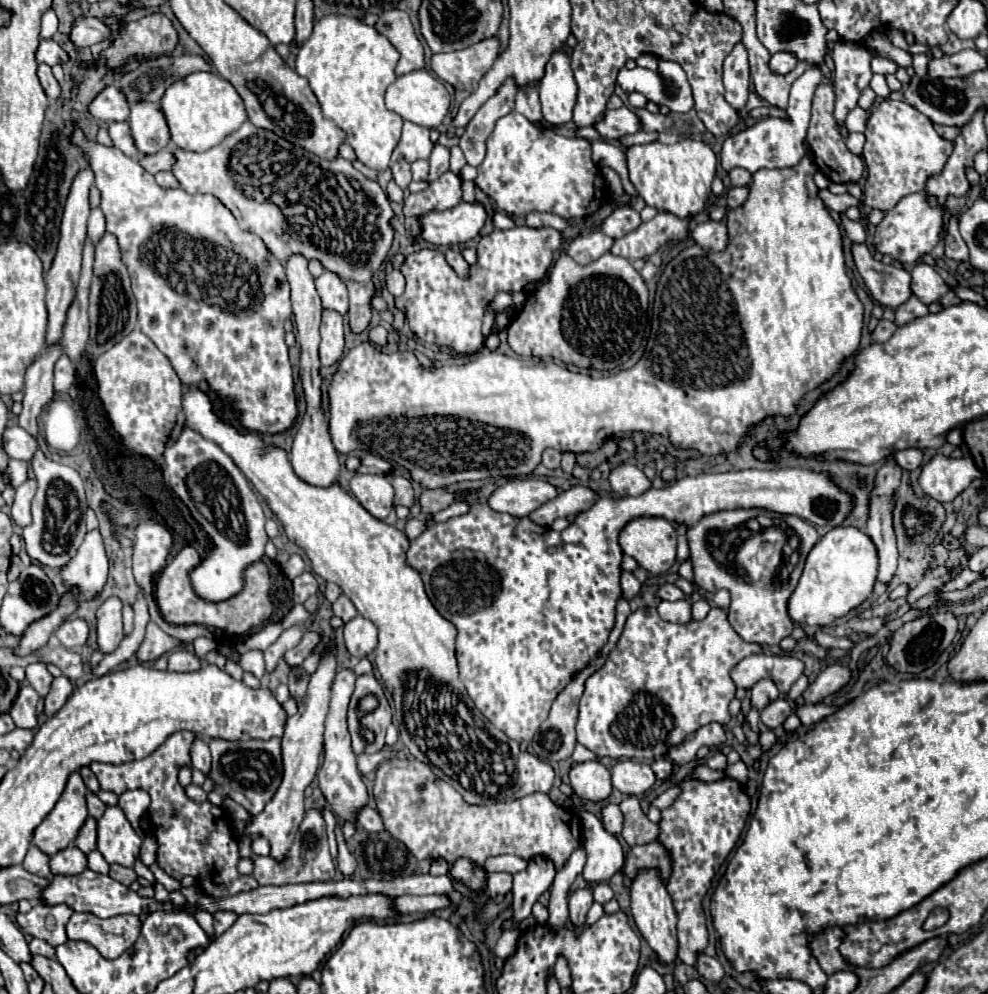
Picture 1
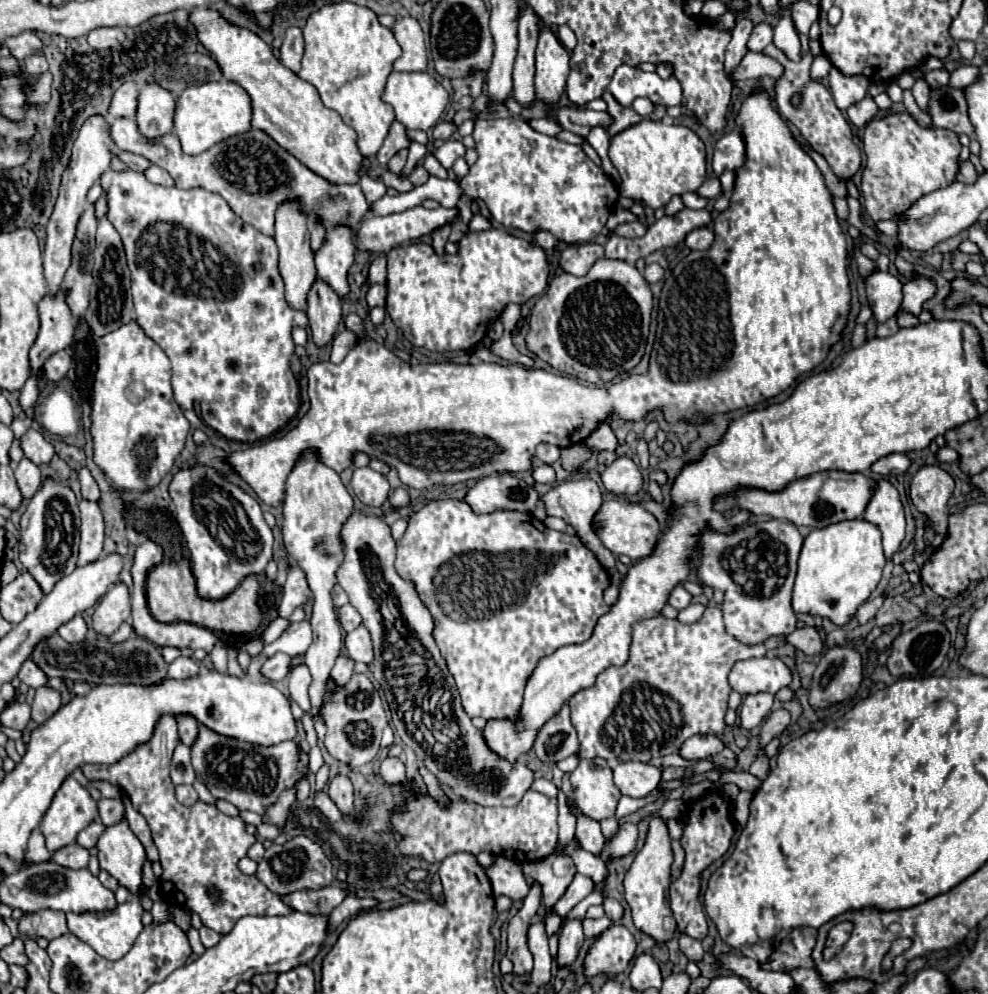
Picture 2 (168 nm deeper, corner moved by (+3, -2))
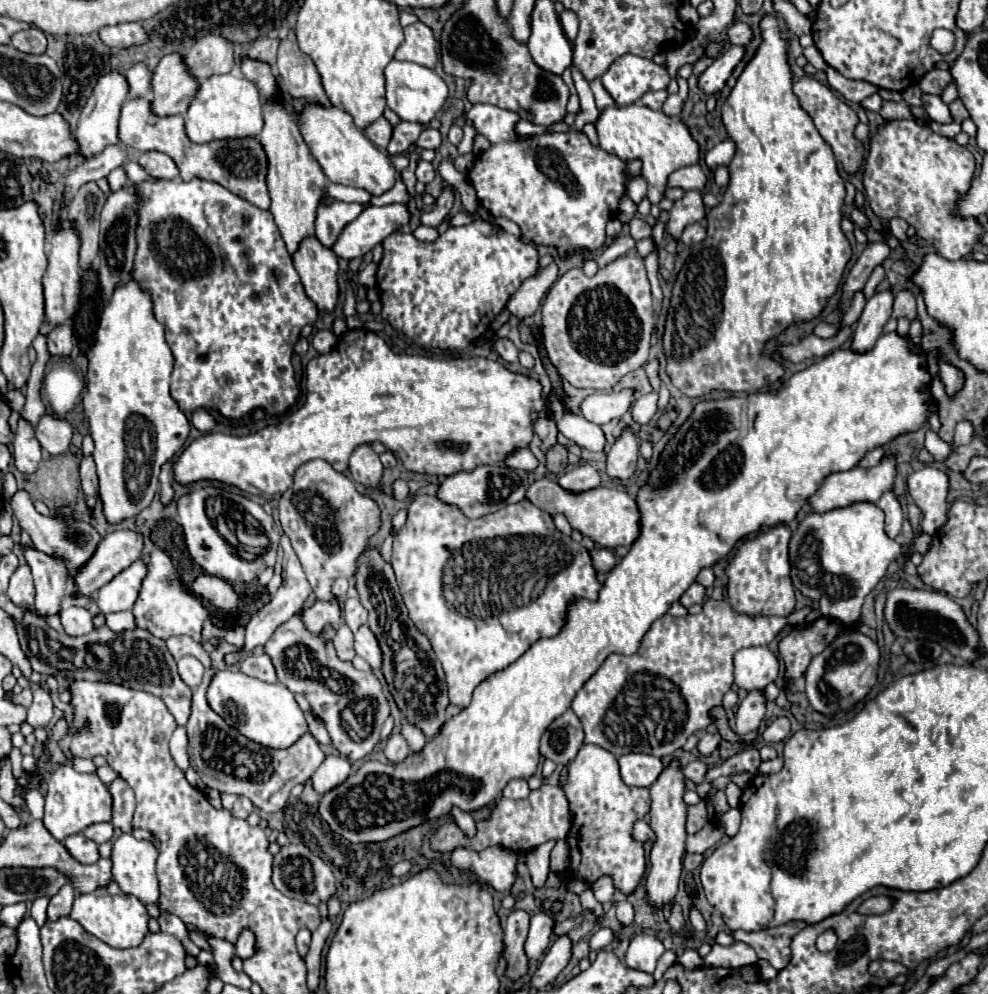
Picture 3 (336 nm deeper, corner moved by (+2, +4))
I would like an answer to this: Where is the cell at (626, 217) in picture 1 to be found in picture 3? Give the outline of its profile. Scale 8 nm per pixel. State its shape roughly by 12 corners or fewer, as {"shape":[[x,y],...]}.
{"shape":[[634,216],[630,220],[630,236],[634,240],[650,238],[650,224]]}

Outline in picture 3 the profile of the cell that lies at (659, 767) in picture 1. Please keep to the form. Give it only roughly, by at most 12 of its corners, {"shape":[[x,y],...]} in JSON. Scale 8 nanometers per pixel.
{"shape":[[692,760],[682,768],[684,778],[698,784],[706,774],[706,764]]}

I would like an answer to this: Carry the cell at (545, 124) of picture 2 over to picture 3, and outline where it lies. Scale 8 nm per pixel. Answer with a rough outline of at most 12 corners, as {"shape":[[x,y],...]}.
{"shape":[[434,118],[430,124],[400,122],[394,126],[388,154],[404,154],[418,140],[424,128],[439,129]]}

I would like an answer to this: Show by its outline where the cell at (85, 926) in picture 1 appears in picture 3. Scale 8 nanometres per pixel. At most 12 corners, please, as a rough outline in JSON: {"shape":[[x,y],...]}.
{"shape":[[116,882],[74,898],[70,918],[112,948],[148,934],[148,912]]}

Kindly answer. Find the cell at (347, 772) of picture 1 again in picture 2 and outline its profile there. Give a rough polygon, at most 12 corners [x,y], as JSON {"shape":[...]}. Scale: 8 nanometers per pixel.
{"shape":[[339,656],[331,678],[337,684],[349,682],[353,674],[353,660]]}

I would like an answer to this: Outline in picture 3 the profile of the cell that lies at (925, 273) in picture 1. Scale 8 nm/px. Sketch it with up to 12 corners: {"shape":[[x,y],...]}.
{"shape":[[910,290],[894,300],[894,318],[916,318],[916,300]]}

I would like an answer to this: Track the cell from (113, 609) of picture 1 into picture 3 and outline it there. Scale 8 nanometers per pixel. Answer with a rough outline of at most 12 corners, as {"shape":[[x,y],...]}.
{"shape":[[146,564],[132,566],[102,586],[100,612],[132,610]]}

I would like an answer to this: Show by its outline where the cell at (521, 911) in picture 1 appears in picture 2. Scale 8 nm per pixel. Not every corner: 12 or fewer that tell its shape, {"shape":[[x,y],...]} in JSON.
{"shape":[[495,856],[487,876],[495,896],[523,900],[529,884],[517,862]]}

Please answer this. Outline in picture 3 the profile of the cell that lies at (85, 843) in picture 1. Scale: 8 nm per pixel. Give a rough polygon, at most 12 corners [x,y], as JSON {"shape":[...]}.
{"shape":[[110,822],[90,824],[82,830],[96,844],[112,840]]}

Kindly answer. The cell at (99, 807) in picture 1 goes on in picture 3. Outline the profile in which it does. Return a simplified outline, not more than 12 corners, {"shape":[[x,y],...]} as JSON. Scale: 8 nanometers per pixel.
{"shape":[[116,778],[112,794],[114,828],[132,832],[136,806],[132,788]]}

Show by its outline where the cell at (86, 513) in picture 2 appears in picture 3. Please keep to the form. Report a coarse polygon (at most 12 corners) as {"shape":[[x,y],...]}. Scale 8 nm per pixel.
{"shape":[[92,456],[82,458],[80,480],[88,510],[94,510],[98,476]]}

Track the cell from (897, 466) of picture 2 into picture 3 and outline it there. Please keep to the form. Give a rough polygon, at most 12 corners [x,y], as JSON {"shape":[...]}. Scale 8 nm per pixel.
{"shape":[[882,448],[872,452],[860,460],[862,468],[872,468],[884,458]]}

